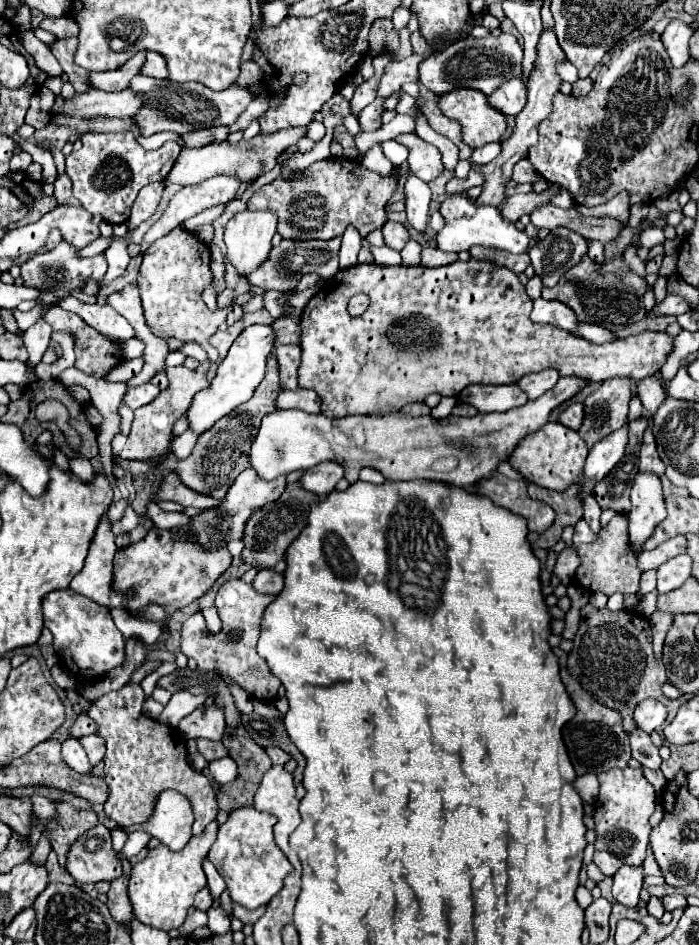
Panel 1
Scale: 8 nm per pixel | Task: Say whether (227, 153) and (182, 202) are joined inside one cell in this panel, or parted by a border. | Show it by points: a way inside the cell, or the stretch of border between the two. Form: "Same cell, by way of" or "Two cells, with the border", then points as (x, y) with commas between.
Two cells, with the border (183, 187), (199, 184), (208, 178), (213, 178), (220, 174), (239, 178), (239, 181), (243, 182)

